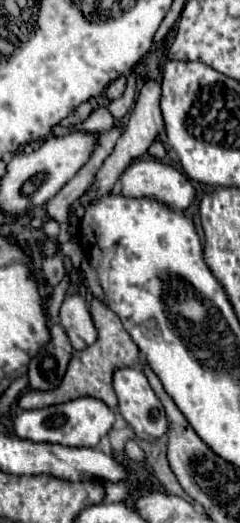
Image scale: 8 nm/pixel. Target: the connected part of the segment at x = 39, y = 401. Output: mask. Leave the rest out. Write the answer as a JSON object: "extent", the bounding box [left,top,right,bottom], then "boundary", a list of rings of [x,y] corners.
{"extent":[19,298,141,410],"boundary":[[[93,298],[91,302],[91,316],[95,320],[99,338],[91,348],[85,348],[79,352],[79,360],[81,364],[77,364],[77,352],[73,354],[67,374],[63,378],[63,384],[51,392],[31,392],[27,390],[25,394],[21,394],[19,398],[19,408],[23,410],[35,410],[35,408],[47,408],[53,404],[63,404],[75,398],[83,398],[83,396],[91,396],[97,400],[103,400],[111,410],[117,408],[117,396],[113,390],[113,372],[115,368],[129,368],[141,362],[141,354],[137,344],[131,340],[131,336],[127,334],[127,330],[123,328],[119,316],[99,298]]]}

